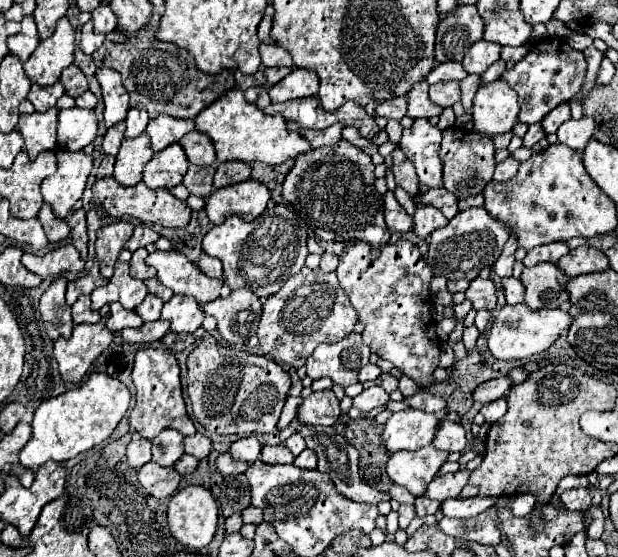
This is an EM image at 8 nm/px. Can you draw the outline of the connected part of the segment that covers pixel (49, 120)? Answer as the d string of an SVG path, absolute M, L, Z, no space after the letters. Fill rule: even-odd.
M51 108L43 114L21 114L17 130L25 140L25 152L29 154L29 160L35 160L39 152L53 152L57 148L57 108Z

